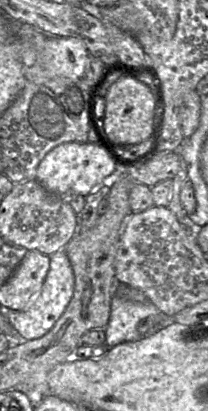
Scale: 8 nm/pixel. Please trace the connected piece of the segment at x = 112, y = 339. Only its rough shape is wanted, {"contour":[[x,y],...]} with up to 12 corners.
{"contour":[[114,295],[105,327],[111,348],[167,327],[168,320],[140,334],[140,321],[161,312],[154,304]]}

